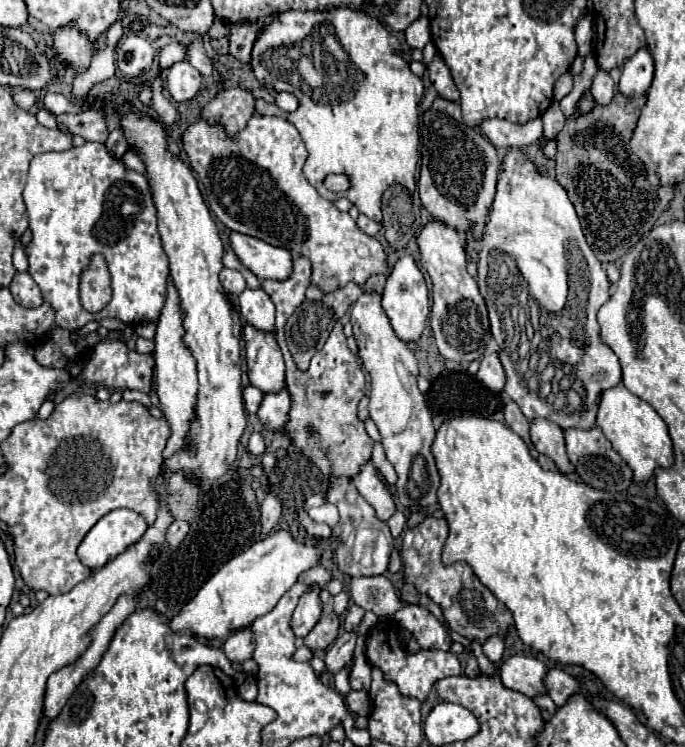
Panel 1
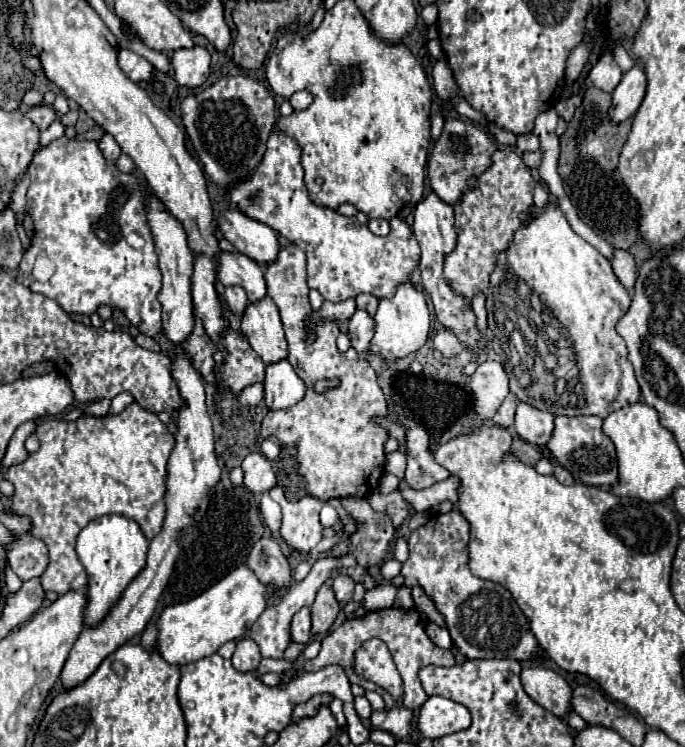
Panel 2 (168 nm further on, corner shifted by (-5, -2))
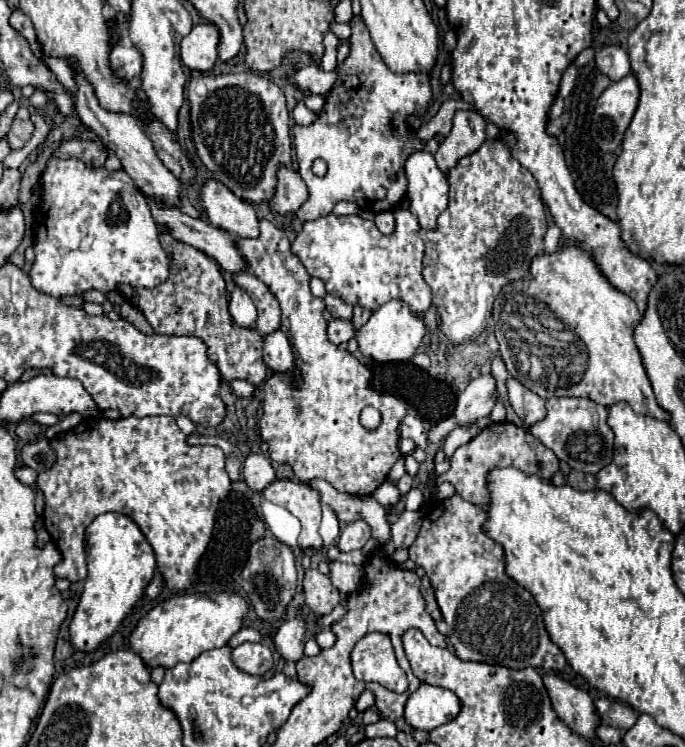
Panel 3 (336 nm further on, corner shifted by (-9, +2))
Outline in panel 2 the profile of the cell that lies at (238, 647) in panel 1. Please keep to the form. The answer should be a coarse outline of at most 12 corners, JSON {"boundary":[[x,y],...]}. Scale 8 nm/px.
{"boundary":[[252,638],[236,642],[232,666],[238,672],[256,672],[260,648]]}

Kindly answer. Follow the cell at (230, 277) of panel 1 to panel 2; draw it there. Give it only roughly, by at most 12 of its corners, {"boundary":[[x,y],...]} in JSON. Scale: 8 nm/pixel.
{"boundary":[[240,286],[226,288],[228,308],[242,316],[248,306],[248,296]]}

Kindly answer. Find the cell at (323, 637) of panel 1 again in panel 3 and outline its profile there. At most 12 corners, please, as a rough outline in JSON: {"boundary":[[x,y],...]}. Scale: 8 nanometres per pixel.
{"boundary":[[306,570],[304,598],[316,618],[340,604],[342,596],[330,578]]}

